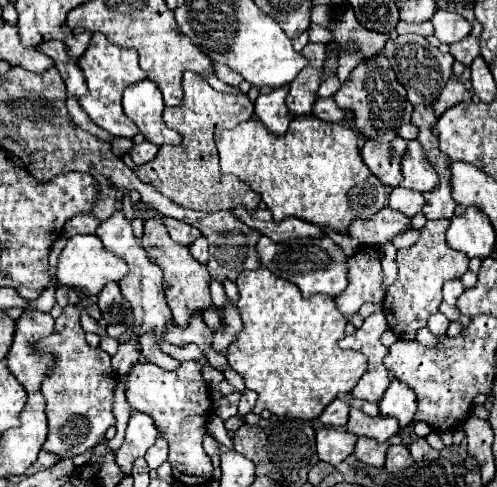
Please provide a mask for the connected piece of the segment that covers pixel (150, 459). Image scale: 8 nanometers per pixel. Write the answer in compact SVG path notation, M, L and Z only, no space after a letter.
M160 436L158 440L156 440L156 444L146 452L146 462L148 462L148 466L152 468L152 470L156 470L162 462L166 462L168 460L168 442Z

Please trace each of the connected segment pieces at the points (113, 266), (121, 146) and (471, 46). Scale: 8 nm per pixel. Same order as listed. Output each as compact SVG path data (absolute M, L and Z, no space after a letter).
M96 234L72 236L66 244L66 248L62 250L60 262L58 262L58 282L74 288L80 294L96 296L108 282L120 282L126 274L128 274L126 260L108 252Z
M114 138L114 140L110 142L110 146L112 146L114 156L124 156L126 152L130 152L130 148L132 148L134 144L132 144L130 138Z
M466 36L464 40L454 42L454 44L450 46L450 54L452 54L458 62L462 62L464 66L470 66L472 60L474 60L476 56L480 56L478 38L474 38L474 36Z

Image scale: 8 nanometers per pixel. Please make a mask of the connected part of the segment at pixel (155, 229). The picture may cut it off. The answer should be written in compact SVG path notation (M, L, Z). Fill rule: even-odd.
M146 220L144 222L144 236L142 236L142 246L150 258L150 262L158 264L164 270L164 294L166 294L166 302L172 310L174 322L182 328L188 326L190 318L200 314L208 308L212 308L212 300L210 300L210 274L206 272L206 266L202 266L200 262L196 262L188 248L182 244L174 244L174 240L168 236L166 226L160 220Z

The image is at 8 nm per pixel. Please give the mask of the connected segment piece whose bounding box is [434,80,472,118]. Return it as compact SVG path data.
M450 80L446 84L446 88L442 90L440 98L436 100L434 104L434 112L436 112L436 118L440 118L448 108L460 104L460 102L468 102L472 96L470 92L464 88L464 84L460 80Z

